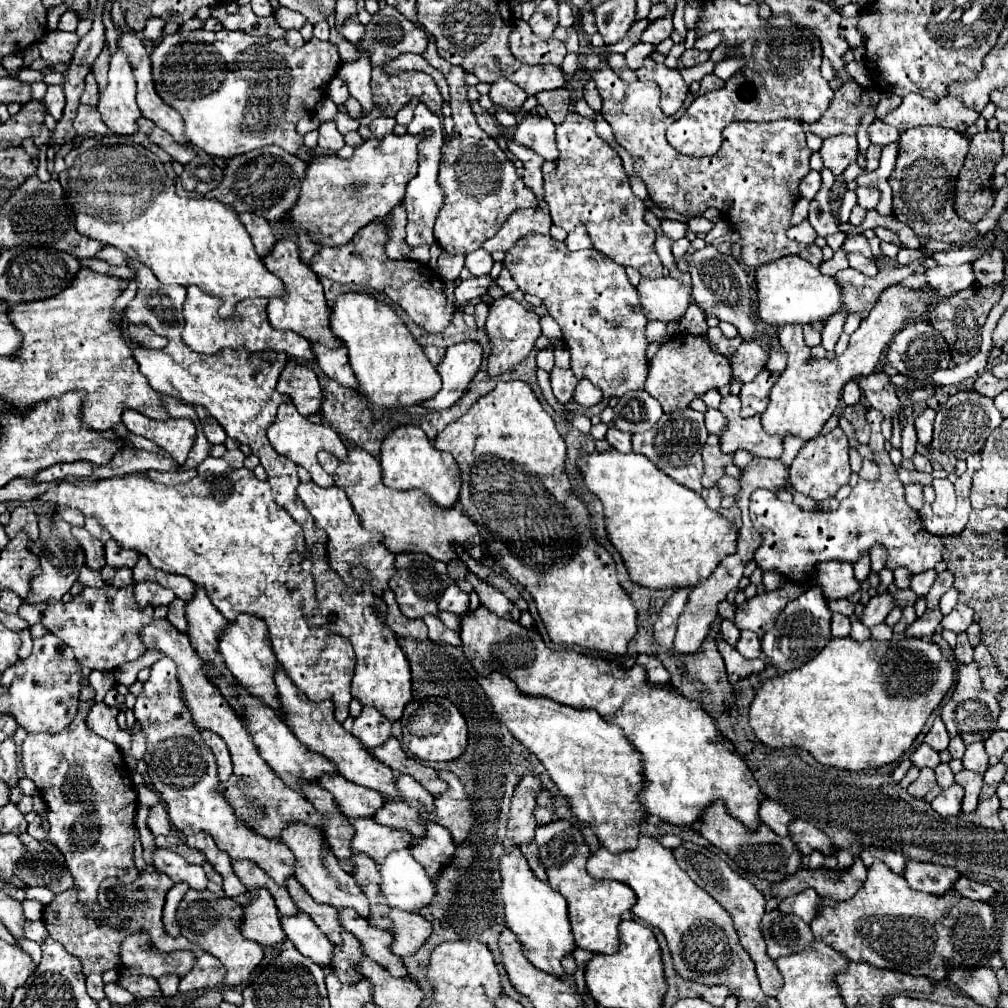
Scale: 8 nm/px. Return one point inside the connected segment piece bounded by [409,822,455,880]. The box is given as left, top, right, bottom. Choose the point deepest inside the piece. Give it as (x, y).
(432, 851)

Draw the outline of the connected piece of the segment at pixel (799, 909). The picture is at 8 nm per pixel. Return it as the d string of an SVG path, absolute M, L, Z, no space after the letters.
M811 888L793 894L789 898L783 898L779 904L779 910L785 914L795 914L799 916L803 922L811 924L815 920L815 916L819 914L819 906L821 906L821 898L819 894L815 894Z

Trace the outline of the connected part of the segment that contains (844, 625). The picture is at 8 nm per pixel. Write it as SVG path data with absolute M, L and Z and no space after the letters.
M833 614L833 620L831 620L831 632L835 638L843 638L843 636L849 636L851 632L851 622L847 616L843 614Z

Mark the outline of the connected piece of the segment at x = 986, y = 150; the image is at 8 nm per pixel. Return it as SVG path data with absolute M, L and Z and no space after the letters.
M989 130L973 136L967 134L967 140L969 140L969 152L955 184L955 212L969 222L977 222L995 202L997 191L993 188L991 179L997 160L1003 156L1003 144L1001 144L1001 132L989 132Z

